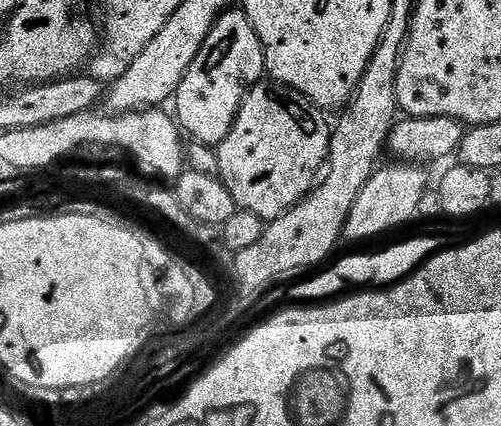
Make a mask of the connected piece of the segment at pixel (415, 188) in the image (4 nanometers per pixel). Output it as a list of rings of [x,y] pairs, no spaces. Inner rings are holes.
[[[398,161],[397,166],[382,165],[367,180],[363,192],[351,204],[351,212],[345,221],[344,237],[350,238],[356,244],[365,244],[376,240],[406,224],[412,223],[418,217],[417,209],[425,198],[425,189],[429,186],[429,178],[422,167]]]

